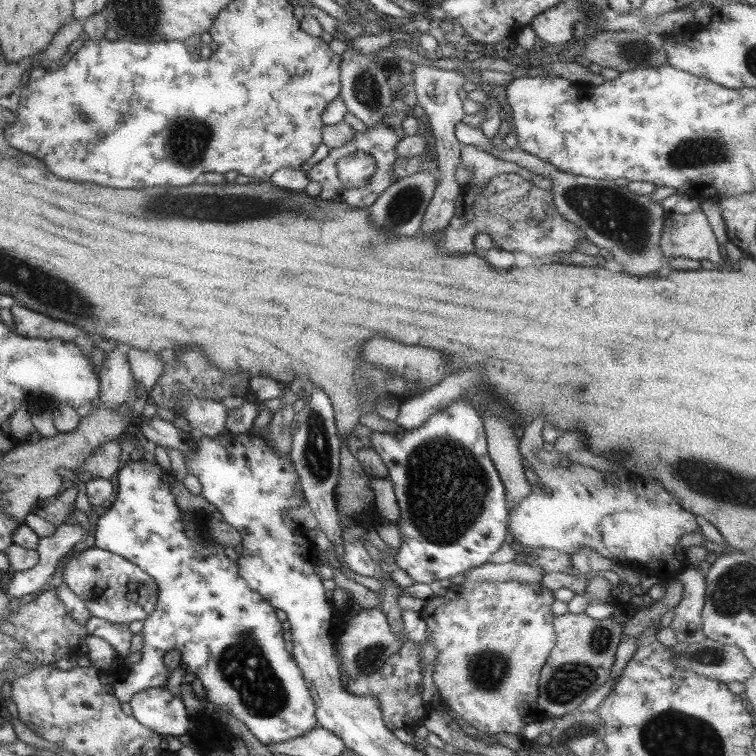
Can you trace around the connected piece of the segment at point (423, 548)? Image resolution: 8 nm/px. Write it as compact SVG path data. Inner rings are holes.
M460 396L443 410L438 410L435 414L431 415L419 428L404 430L395 433L393 436L373 431L369 436L370 447L379 454L383 464L386 465L388 474L386 478L393 485L393 493L396 498L397 508L399 508L399 523L396 525L401 535L401 544L397 550L397 554L395 554L395 565L403 570L414 583L431 584L435 580L453 578L454 576L459 576L459 574L463 575L467 570L481 567L484 563L490 562L492 554L499 550L499 547L505 540L509 516L508 504L505 500L505 488L500 482L500 476L486 451L486 436L482 425L482 418L477 415L477 411L471 406L473 405L470 405L464 396Z

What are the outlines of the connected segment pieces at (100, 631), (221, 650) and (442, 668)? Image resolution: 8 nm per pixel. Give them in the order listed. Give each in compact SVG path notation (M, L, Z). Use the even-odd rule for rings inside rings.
M90 617L85 624L85 633L88 636L95 636L103 639L113 650L117 656L125 656L129 652L129 640L133 635L129 631L127 625L112 624L107 620L96 617Z
M139 460L139 462L127 461L125 465L116 472L117 476L117 496L111 504L109 510L107 510L103 516L97 520L97 526L95 528L94 548L102 549L106 552L111 552L117 556L125 558L127 562L135 564L135 567L143 569L157 585L157 600L154 612L147 616L143 620L143 626L141 630L142 648L141 657L139 663L127 668L123 673L117 676L117 679L112 681L113 696L120 702L128 702L129 697L136 693L138 690L151 687L163 687L169 672L163 667L163 656L165 652L169 650L177 650L179 652L180 667L184 668L185 673L191 672L195 674L195 680L201 682L201 686L204 688L204 694L206 696L206 702L211 704L216 710L224 712L232 716L235 720L238 720L247 730L261 743L261 744L275 744L278 742L285 742L295 738L296 736L304 735L308 730L317 726L314 719L315 705L313 699L305 686L301 671L297 668L296 662L293 660L291 653L285 651L285 644L283 643L281 623L277 620L275 615L275 609L265 600L259 596L256 592L253 592L247 583L239 576L237 564L231 562L224 554L224 549L219 548L219 544L215 546L207 546L203 542L195 542L191 540L187 535L183 534L183 524L179 520L179 510L173 502L173 494L171 494L171 485L176 482L176 478L168 472L163 471L156 464L151 464L145 460Z
M513 580L507 582L465 582L452 589L443 597L431 596L425 600L424 607L418 612L421 619L425 621L427 626L426 635L429 636L431 646L436 650L435 664L433 664L432 680L435 688L437 688L441 700L446 706L453 710L465 722L473 728L478 729L480 735L470 736L476 741L483 741L488 745L499 745L493 738L486 737L487 734L499 734L505 732L507 734L519 734L520 728L523 728L529 722L541 722L547 716L540 712L537 708L537 681L539 678L538 670L543 666L544 660L554 645L555 633L553 633L552 619L554 615L551 613L551 603L553 602L553 592L546 589L540 584L529 585L527 583L518 583Z

